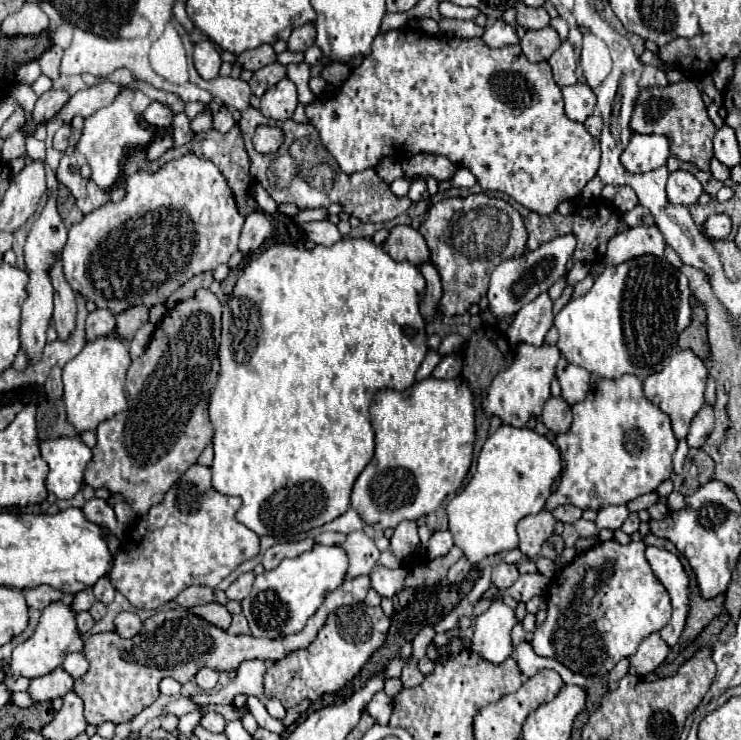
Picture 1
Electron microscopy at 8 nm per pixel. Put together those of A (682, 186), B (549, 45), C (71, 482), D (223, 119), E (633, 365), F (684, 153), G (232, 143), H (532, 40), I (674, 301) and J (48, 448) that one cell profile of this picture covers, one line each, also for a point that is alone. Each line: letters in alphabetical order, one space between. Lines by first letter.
A
B H
C J
D
E I
F
G

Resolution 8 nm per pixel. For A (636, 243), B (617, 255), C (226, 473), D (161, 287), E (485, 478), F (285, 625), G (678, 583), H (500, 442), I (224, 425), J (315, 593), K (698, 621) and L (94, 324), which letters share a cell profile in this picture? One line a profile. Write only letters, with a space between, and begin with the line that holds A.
A B
C I
D
E H
F J
G
K
L

